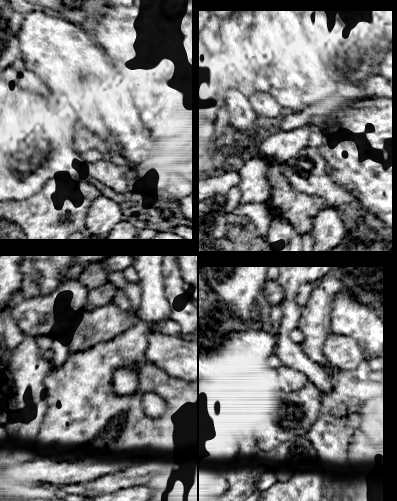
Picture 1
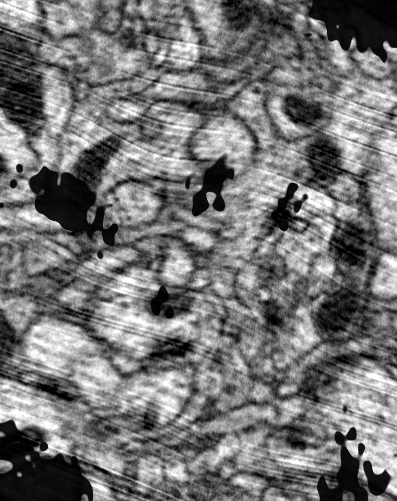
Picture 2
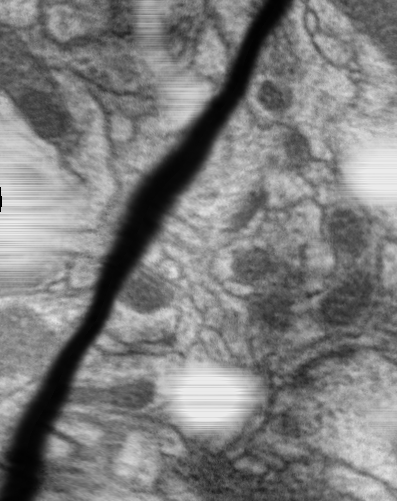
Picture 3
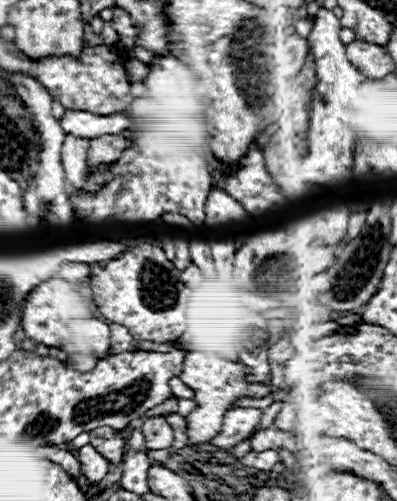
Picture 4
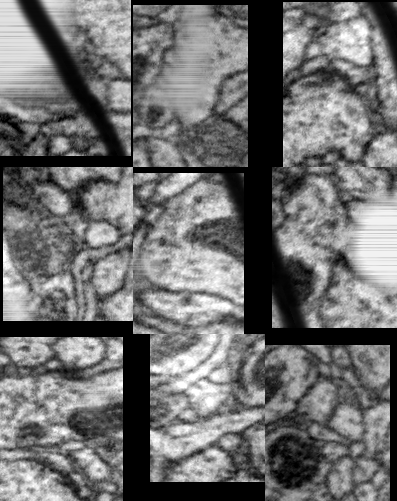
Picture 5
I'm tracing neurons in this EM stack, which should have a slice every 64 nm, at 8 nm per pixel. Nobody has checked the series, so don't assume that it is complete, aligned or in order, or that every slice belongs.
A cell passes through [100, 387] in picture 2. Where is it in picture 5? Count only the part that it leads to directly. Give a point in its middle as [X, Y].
[80, 351]

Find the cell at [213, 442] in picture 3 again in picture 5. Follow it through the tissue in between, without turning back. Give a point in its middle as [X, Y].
[243, 84]

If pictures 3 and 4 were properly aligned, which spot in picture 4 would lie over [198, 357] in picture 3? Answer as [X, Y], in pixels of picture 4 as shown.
[204, 362]

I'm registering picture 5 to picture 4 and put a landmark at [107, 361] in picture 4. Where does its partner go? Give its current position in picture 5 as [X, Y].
[106, 375]

